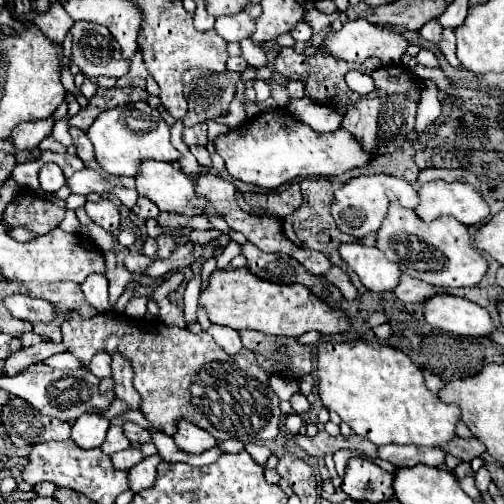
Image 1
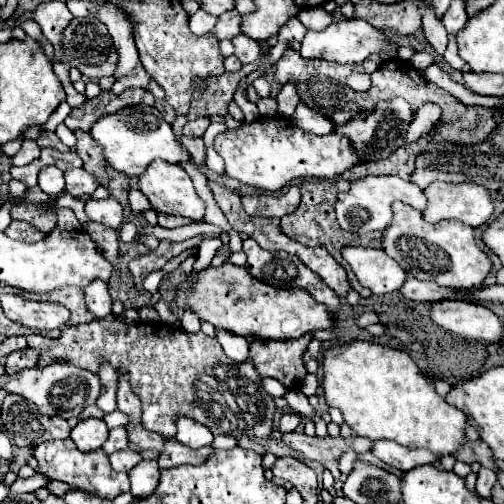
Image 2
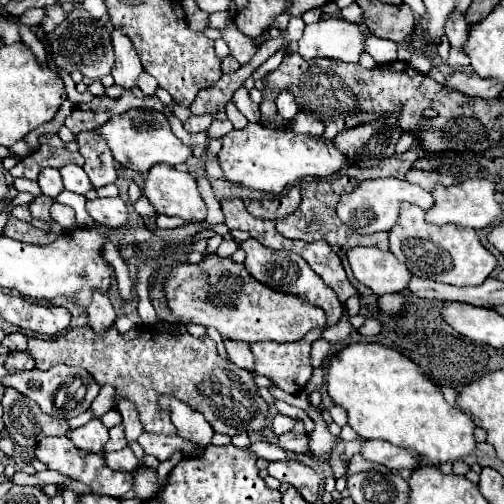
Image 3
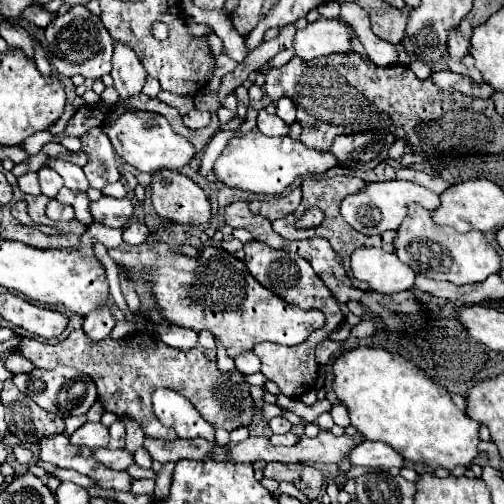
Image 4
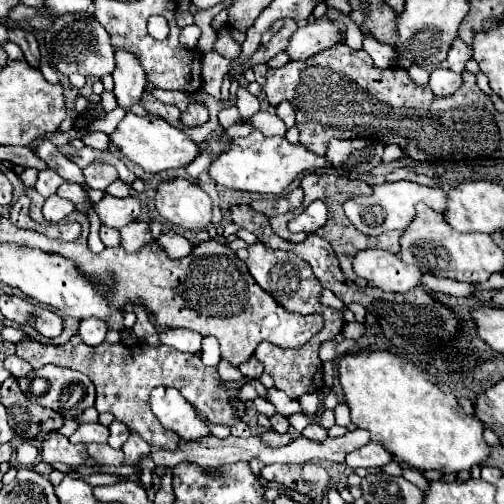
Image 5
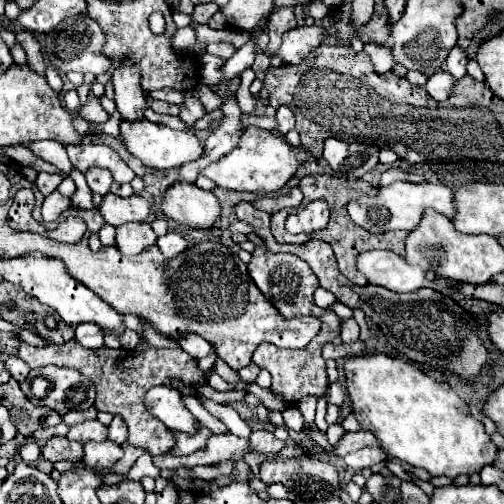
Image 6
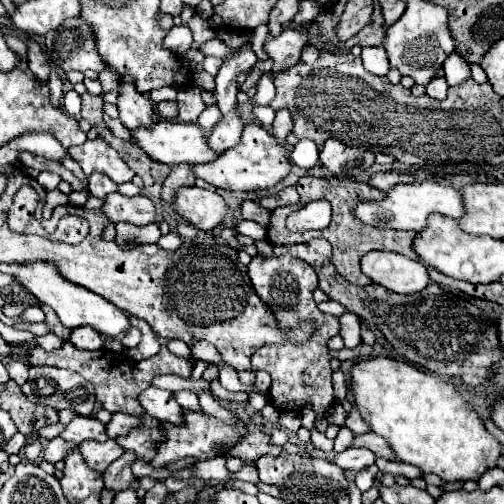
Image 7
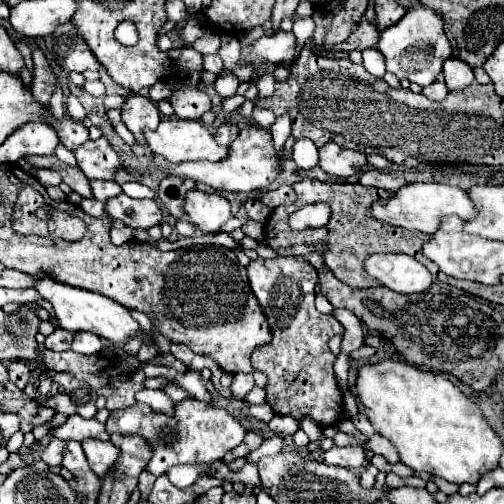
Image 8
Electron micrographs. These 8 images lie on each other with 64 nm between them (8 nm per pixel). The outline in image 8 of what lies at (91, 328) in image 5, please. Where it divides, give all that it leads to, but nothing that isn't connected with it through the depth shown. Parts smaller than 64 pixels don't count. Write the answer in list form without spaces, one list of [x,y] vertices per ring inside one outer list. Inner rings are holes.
[[[74,332],[72,350],[78,354],[98,354],[102,348],[100,336],[94,336],[92,332]]]

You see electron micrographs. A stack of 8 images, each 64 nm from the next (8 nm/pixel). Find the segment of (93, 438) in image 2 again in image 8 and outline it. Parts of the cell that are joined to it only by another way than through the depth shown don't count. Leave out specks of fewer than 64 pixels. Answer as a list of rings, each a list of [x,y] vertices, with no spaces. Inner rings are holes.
[[[70,416],[66,424],[58,426],[54,430],[54,436],[60,440],[76,440],[82,442],[86,438],[98,438],[98,440],[110,440],[110,434],[106,432],[104,424],[100,424],[96,418],[80,418],[80,416]]]

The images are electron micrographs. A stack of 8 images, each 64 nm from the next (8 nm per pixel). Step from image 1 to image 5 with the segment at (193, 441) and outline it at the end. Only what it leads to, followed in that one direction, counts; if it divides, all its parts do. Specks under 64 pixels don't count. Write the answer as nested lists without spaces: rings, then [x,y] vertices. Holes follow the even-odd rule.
[[[154,388],[150,394],[150,406],[160,424],[164,428],[176,430],[180,438],[196,440],[212,434],[208,424],[196,414],[194,406],[176,388]]]

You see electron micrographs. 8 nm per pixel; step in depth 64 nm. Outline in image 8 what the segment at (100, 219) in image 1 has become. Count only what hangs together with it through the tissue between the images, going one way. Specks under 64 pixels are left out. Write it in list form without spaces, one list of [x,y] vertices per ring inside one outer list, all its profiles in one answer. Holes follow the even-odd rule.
[[[126,194],[108,200],[104,210],[112,220],[120,220],[130,228],[150,228],[162,222],[162,210],[154,200],[134,200]]]

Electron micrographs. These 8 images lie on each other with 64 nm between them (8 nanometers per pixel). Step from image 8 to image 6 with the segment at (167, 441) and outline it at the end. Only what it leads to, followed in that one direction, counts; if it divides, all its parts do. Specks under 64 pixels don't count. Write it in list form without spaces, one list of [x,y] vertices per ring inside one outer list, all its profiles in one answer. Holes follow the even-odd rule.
[[[114,416],[112,424],[108,426],[108,440],[114,444],[122,445],[128,437],[128,429],[124,420],[120,420],[120,416]],[[204,428],[202,432],[196,432],[194,436],[174,432],[174,436],[176,436],[176,448],[174,448],[174,450],[170,450],[168,454],[176,454],[176,456],[192,454],[192,452],[196,452],[196,450],[204,448],[204,444],[206,444],[206,440],[208,440],[208,436],[210,436],[210,434],[212,434],[212,432],[210,432],[208,428]]]

